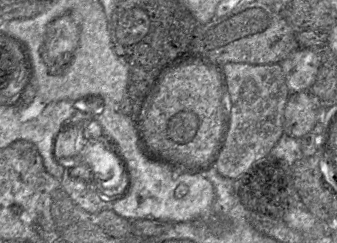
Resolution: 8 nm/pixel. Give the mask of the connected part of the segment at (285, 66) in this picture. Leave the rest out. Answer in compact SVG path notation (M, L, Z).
M297 48L279 64L290 93L309 91L316 80L320 57L316 50Z

